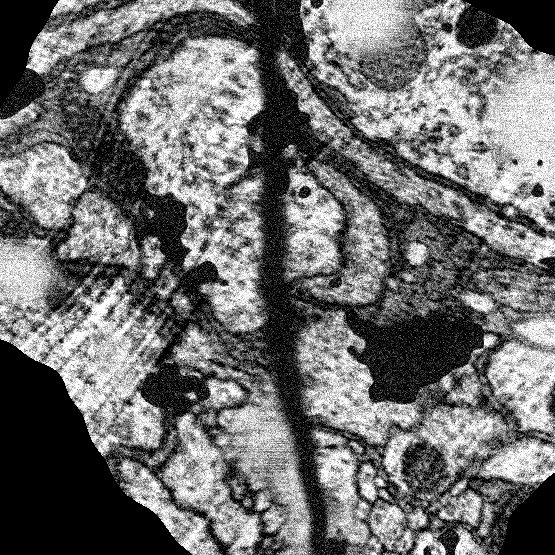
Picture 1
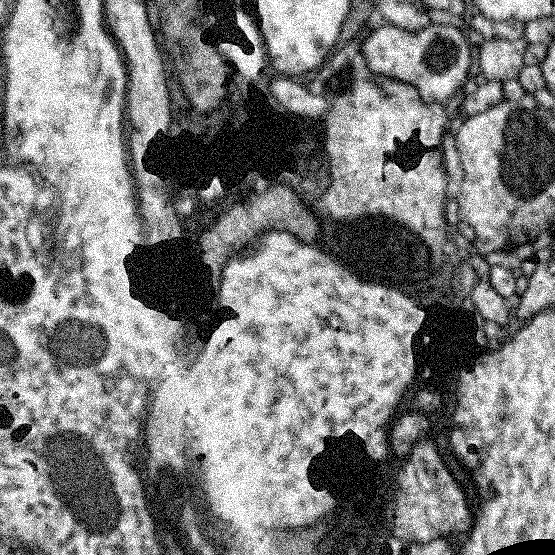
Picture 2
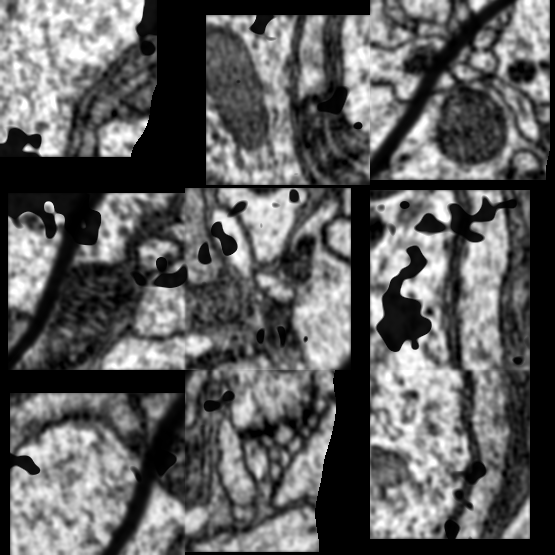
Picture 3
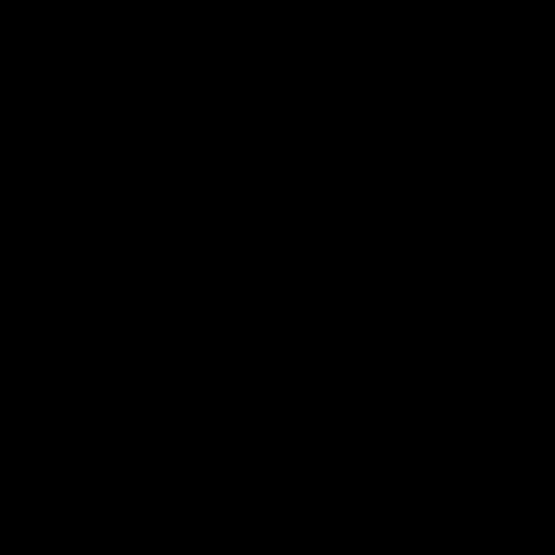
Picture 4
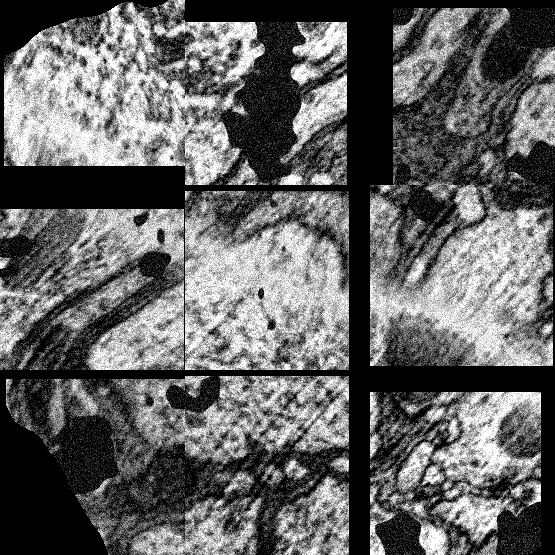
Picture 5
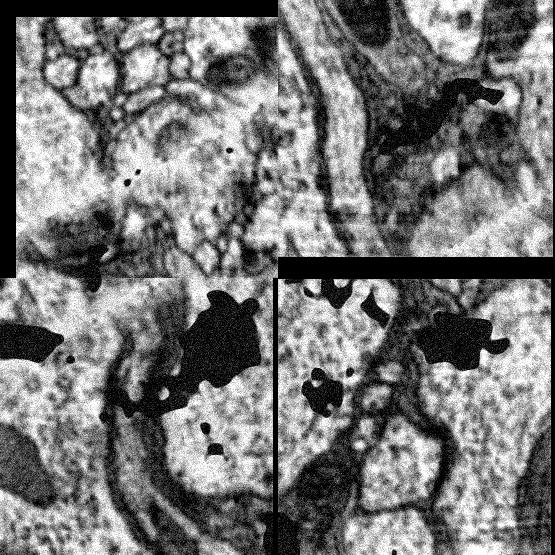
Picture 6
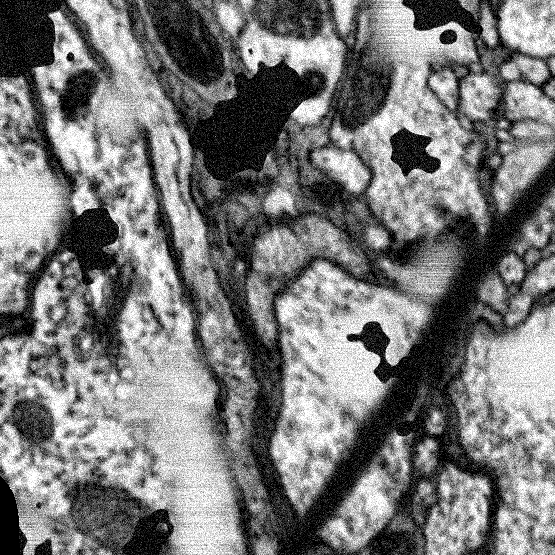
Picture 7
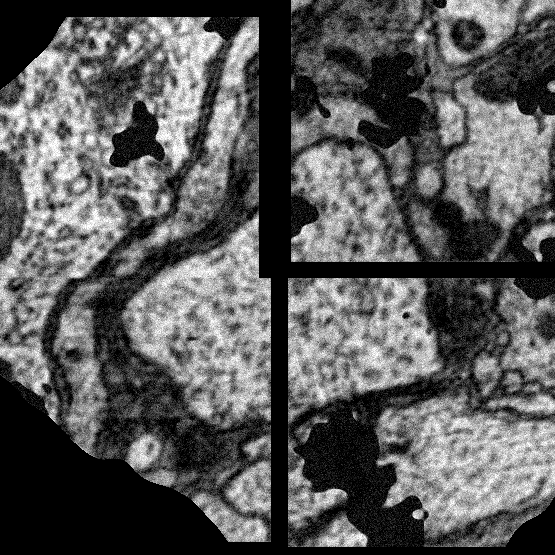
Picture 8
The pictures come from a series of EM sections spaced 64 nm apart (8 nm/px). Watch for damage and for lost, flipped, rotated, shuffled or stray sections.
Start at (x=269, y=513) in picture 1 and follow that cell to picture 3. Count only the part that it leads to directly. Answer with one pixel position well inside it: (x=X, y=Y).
(x=326, y=381)

